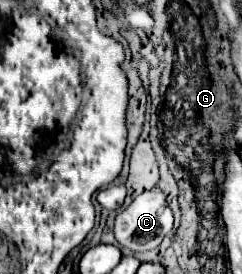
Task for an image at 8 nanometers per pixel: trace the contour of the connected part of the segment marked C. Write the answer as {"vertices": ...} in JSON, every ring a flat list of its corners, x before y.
{"vertices":[[153,188,147,190,143,194,139,194,125,210,121,210,115,218,115,238,121,246,133,250,133,252,145,252,145,250,153,250,161,244,163,236,169,234,173,228,173,212,167,204,167,196,163,190]]}

